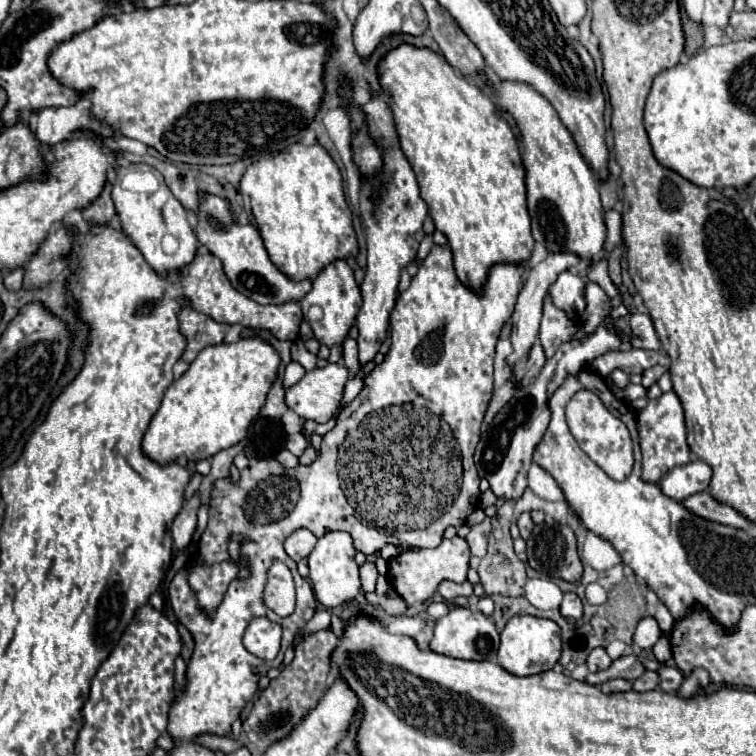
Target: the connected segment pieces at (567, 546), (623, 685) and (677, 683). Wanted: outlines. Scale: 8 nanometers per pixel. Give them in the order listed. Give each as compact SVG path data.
M541 523L531 533L529 563L535 571L575 583L583 575L575 535L567 525Z
M609 679L599 685L603 693L617 693L617 691L631 691L631 683L625 679Z
M659 667L657 675L661 679L659 687L663 691L667 691L667 693L669 691L677 691L681 687L681 683L683 683L683 675L681 675L681 671L677 667Z

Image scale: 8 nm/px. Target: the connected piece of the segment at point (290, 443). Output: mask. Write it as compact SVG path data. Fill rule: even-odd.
M293 433L293 435L289 435L287 437L287 445L285 445L293 455L297 455L297 457L301 457L301 453L305 451L305 447L307 447L307 443L305 443L305 437L301 435L301 433Z

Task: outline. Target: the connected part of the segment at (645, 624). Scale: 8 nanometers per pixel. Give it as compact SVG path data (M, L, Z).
M645 617L639 621L639 625L635 629L633 645L637 645L639 649L651 649L659 637L661 637L661 629L659 629L657 621L653 617Z

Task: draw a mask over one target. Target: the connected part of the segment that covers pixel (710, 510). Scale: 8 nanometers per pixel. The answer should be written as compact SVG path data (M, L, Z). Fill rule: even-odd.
M701 491L697 495L689 495L689 499L681 501L683 507L687 507L691 513L695 513L697 517L703 517L707 521L713 523L721 523L721 525L729 525L735 529L747 529L753 527L753 523L749 523L743 515L739 515L733 507L723 505L719 501L715 501L707 491Z

